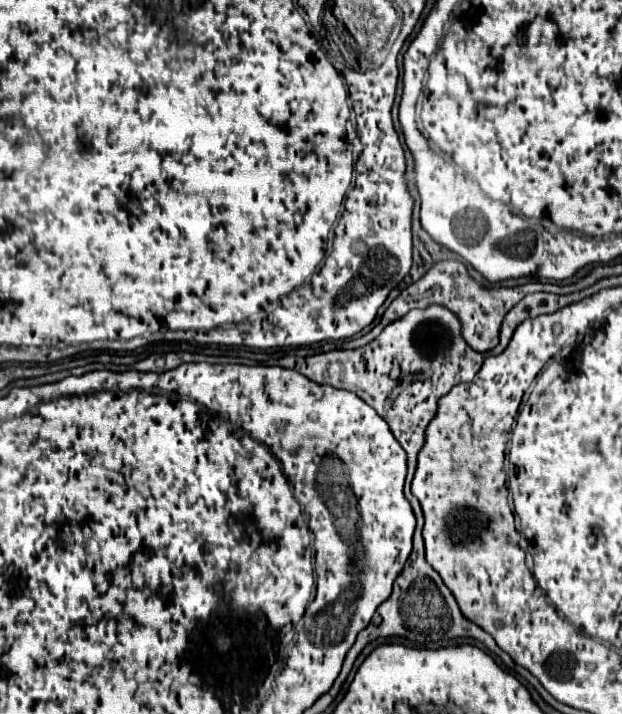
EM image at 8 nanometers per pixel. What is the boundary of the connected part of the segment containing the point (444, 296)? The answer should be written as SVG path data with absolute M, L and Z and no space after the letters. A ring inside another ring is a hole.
M445 260L445 262L437 262L421 280L417 280L415 284L407 286L399 300L403 300L403 308L405 312L413 310L413 308L429 308L433 304L445 306L449 312L453 312L459 322L461 322L461 336L463 340L477 352L487 352L493 346L497 346L497 336L499 336L499 326L501 320L505 318L505 314L519 302L523 300L527 294L531 292L552 292L557 295L568 295L569 287L574 284L556 285L543 283L539 281L531 281L523 286L515 286L515 288L479 288L479 284L475 280L471 280L471 276L467 274L465 264L461 264L459 260Z

